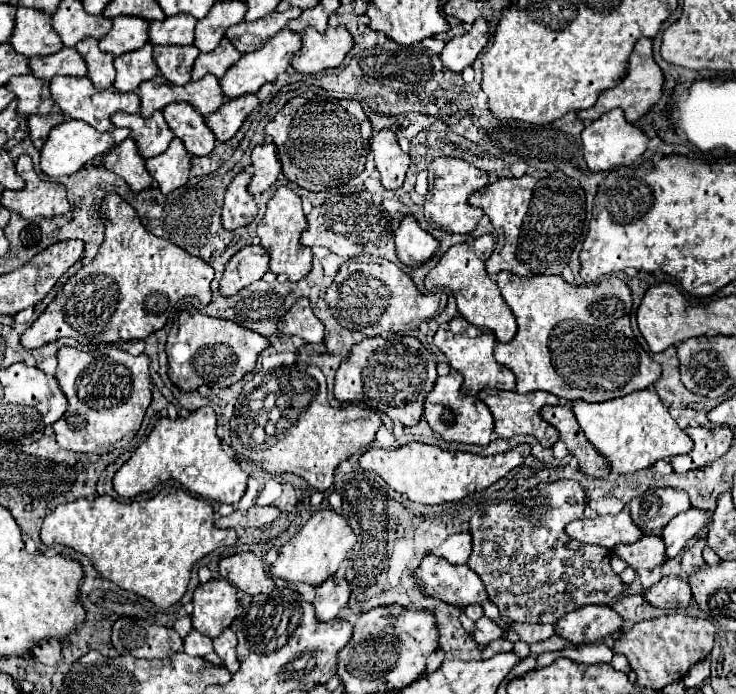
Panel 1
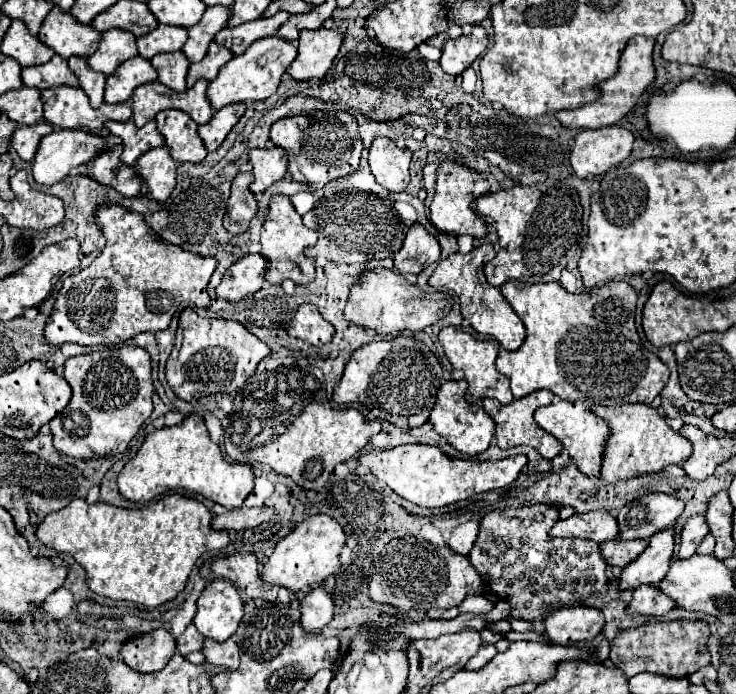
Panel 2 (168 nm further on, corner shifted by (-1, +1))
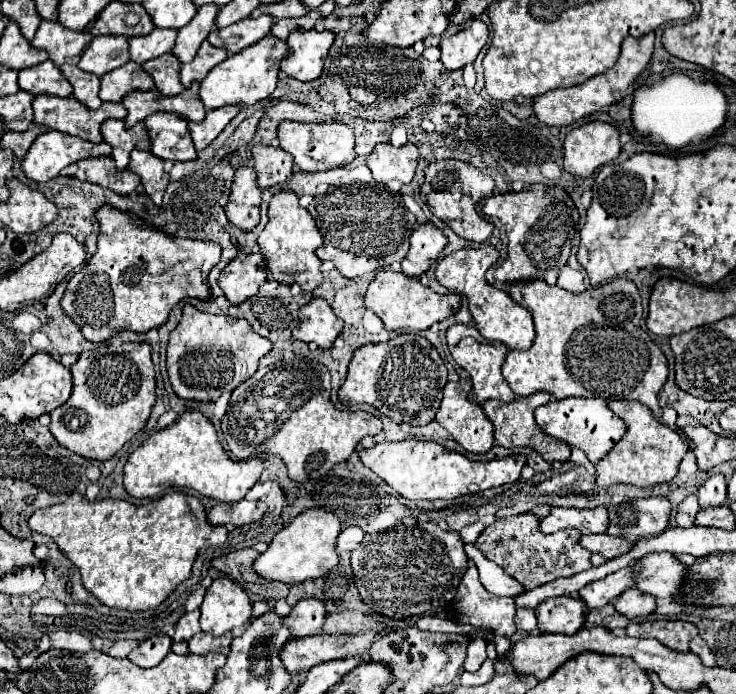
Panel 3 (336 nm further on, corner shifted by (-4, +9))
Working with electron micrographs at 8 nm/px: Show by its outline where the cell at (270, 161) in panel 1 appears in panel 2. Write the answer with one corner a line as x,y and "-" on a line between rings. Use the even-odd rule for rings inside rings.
254,148
250,150
250,162
254,166
252,174
254,174
254,182
250,184
250,190
254,194
264,192
270,184
278,182
284,178
286,170
288,170
288,158
284,154
284,150
276,148

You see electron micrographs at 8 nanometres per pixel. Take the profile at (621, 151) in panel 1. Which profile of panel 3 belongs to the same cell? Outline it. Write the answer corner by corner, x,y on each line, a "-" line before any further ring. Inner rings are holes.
587,122
565,136
563,168
575,176
591,176
621,152
619,132
607,122

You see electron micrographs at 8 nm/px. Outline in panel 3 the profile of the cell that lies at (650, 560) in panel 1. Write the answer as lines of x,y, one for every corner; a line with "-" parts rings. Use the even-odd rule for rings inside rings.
583,534
579,538
579,544
583,548
587,548
589,552
601,554
607,560
611,560
615,556
621,556
627,550
631,550
631,542
627,542
625,538
609,536
609,534

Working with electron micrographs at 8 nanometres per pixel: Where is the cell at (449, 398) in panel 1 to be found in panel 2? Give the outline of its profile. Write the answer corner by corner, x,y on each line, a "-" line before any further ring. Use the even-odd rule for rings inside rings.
448,380
440,386
436,404
432,408
432,426
434,430
448,440
456,450
468,456
476,456
484,450
488,450
490,440
494,436
494,422
492,418
484,412
484,408
472,408
466,398
466,380

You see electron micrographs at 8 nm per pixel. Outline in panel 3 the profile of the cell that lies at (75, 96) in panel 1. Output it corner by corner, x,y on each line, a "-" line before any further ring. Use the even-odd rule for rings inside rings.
35,96
33,112
35,112
35,124
47,126
63,134
73,134
93,144
99,144
103,140
99,132
103,120
107,118
123,120
127,116
127,110
121,104
105,102
99,110
89,110
73,96
71,98

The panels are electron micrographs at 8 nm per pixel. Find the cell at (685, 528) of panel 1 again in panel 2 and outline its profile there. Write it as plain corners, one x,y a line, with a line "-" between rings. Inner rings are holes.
666,528
660,534
654,534
650,538
650,546
636,558
636,562
630,562
620,576
620,588
622,590
634,590
642,584
656,584
660,582
660,578
664,578
664,574
668,572
668,562
672,560
672,550
674,550
674,528

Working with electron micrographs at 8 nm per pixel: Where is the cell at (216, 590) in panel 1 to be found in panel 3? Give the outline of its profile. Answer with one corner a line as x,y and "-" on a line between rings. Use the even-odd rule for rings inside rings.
227,576
213,580
213,584
207,588
205,600
201,604
201,628
203,628
203,632
221,636
233,628
243,628
249,620
251,620
251,602
249,602
249,596
243,592
243,588

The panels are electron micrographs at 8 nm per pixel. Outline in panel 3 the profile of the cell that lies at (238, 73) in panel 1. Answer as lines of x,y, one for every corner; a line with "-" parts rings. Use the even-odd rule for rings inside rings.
265,36
255,46
245,48
239,54
231,54
225,62
215,66
201,82
199,98
207,110
215,110
227,104
251,106
273,94
279,74
279,62
287,56
287,44
275,36

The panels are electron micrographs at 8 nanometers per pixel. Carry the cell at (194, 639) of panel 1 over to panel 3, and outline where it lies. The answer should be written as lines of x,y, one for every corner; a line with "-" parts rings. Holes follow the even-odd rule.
193,610
193,612
185,612
179,620
177,620
177,624
175,624
175,636
173,636
173,640
175,642
181,642
181,640
189,640
189,638
193,638
197,632
201,632
201,628
199,628
199,610

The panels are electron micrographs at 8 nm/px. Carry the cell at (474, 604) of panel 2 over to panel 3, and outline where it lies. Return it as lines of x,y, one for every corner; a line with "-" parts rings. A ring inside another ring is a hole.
469,560
467,574
463,574
463,578
461,578
459,594
451,600
451,608
453,608
451,616
459,624
471,624
471,626
477,626
477,628
487,628
495,636
505,636
505,638
511,638
517,630
515,622
513,622
513,616
515,616
515,610
517,610
513,598
501,598
501,596
487,592
483,588
483,584
479,582
479,572
477,572
477,566
475,566
473,560

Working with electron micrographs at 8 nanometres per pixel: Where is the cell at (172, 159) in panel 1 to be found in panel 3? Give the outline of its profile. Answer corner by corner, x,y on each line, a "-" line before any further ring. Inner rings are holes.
133,150
127,168
141,178
141,184
145,186
145,194
153,200
153,204
161,206
163,192
169,184
169,174
163,172
163,160
155,158
151,152

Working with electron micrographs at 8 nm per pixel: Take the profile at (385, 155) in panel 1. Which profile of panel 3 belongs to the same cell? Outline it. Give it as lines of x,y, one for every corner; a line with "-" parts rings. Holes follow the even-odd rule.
377,144
375,152
369,154
367,166
373,174
373,180
385,184
389,180
399,180
409,184
417,168
419,150
415,144
405,144
395,148
391,144

